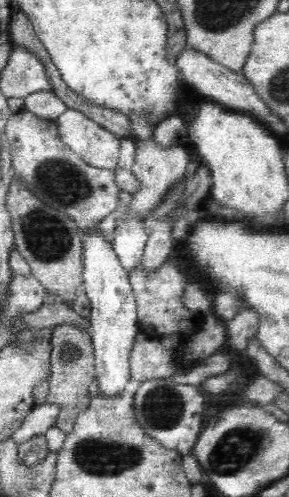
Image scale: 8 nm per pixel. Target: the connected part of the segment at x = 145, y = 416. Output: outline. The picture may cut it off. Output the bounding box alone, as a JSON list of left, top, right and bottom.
[134,377,206,456]

